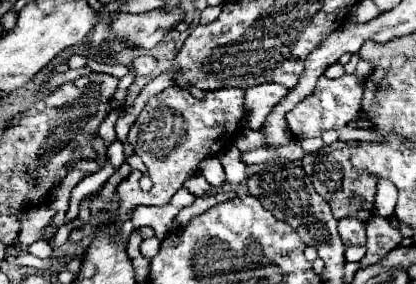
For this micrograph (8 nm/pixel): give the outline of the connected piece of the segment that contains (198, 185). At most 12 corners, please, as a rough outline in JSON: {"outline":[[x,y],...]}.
{"outline":[[194,174],[184,188],[194,196],[206,196],[214,188],[202,174]]}

